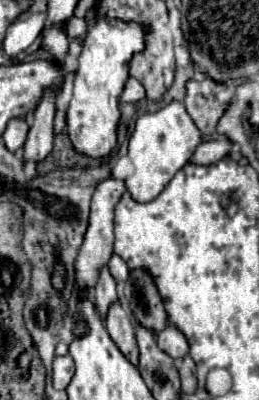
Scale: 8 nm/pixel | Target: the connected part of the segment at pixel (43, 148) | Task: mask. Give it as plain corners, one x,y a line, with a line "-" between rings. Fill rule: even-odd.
49,89
45,91
39,107
33,113
31,129
23,147
23,161
43,161
53,147
53,117
55,117
55,99
57,91

